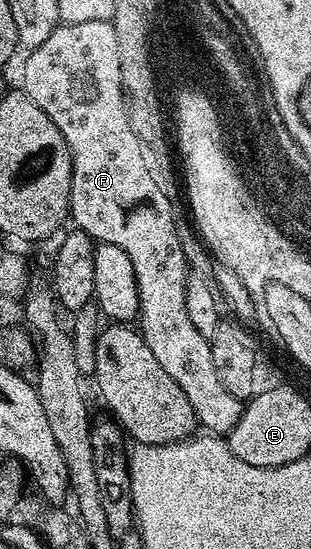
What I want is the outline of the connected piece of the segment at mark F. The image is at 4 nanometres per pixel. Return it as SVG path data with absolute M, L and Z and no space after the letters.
M101 20L100 22L76 22L75 24L59 23L58 27L52 30L52 34L48 34L45 42L40 42L40 46L29 49L27 56L30 57L22 64L21 87L30 95L32 102L36 102L36 106L40 106L40 110L44 110L44 114L48 114L48 118L52 118L52 122L56 122L60 134L64 134L64 142L68 142L68 150L74 159L72 162L72 190L70 191L69 215L72 224L74 220L73 227L77 231L91 236L98 244L120 246L120 250L124 250L124 254L128 254L128 258L132 262L132 270L136 274L136 286L138 287L137 323L140 325L144 342L148 342L148 350L152 350L152 355L156 357L156 362L160 362L160 366L164 366L164 371L175 380L176 386L180 386L180 390L184 390L184 394L187 396L188 402L192 405L192 410L196 414L199 425L207 433L225 437L234 429L236 422L240 422L244 404L241 399L233 397L228 392L227 387L224 386L224 383L221 382L220 375L217 374L216 365L213 362L211 341L204 334L200 334L200 330L196 330L196 326L192 326L192 321L188 319L188 309L186 309L184 303L188 265L184 258L184 246L180 246L180 234L176 230L176 213L174 213L173 206L170 205L169 198L166 197L165 190L158 185L158 180L154 177L153 170L146 165L147 149L141 148L136 136L132 134L132 126L128 122L126 97L122 95L122 79L120 78L120 46L116 46L116 30L113 23L108 20Z

